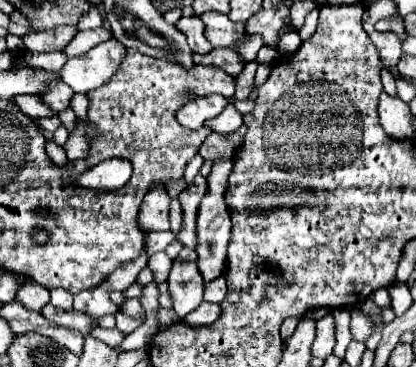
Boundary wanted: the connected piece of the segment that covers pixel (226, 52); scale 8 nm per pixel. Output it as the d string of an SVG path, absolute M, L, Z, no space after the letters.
M224 48L224 50L212 50L208 56L198 56L198 54L194 54L194 62L198 62L198 64L202 64L202 66L216 66L216 68L222 68L226 74L230 74L230 76L238 76L242 70L244 70L244 66L246 66L246 62L242 60L242 56L238 54L238 50L236 48Z

